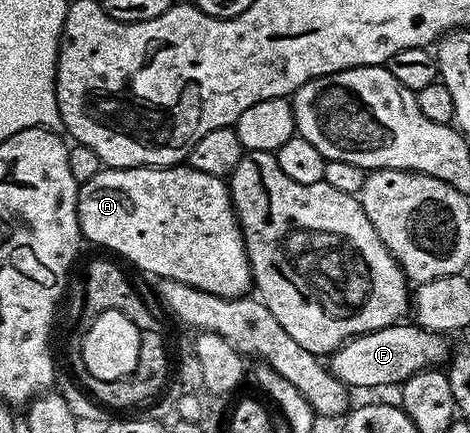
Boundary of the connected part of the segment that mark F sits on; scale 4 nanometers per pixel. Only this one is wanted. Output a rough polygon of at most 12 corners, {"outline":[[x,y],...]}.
{"outline":[[397,323],[331,354],[353,390],[396,387],[450,357],[445,334]]}

